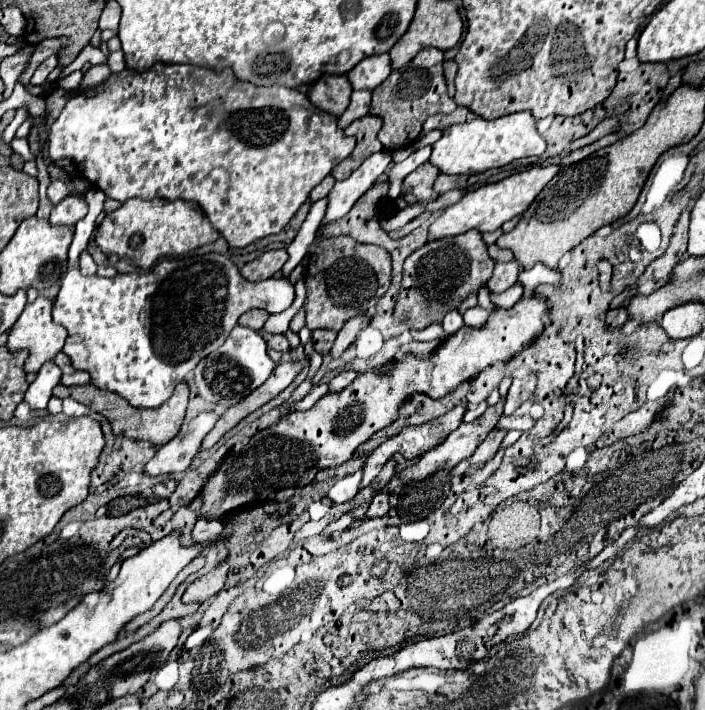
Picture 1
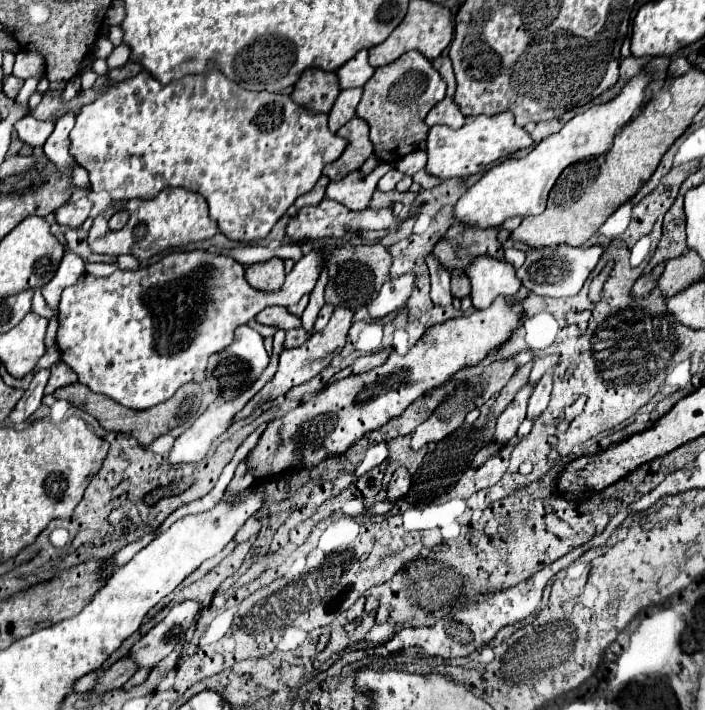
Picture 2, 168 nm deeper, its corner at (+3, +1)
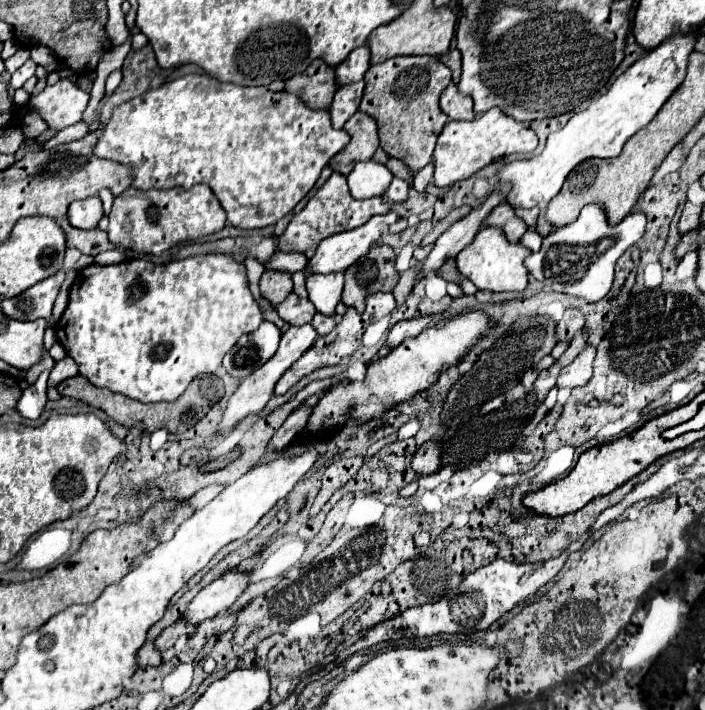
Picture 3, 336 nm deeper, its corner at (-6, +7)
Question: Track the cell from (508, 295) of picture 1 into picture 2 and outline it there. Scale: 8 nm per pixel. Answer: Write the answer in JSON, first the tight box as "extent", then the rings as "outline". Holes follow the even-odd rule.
{"extent":[467,255,521,309],"outline":[[[481,255],[467,265],[467,277],[471,281],[471,299],[473,307],[485,309],[493,303],[495,297],[513,297],[521,283],[515,277],[515,267],[505,259],[493,259]]]}

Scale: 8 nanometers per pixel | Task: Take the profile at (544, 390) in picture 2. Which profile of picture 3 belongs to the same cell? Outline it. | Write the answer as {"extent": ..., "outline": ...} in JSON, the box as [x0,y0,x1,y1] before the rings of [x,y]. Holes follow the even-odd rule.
{"extent":[556,347,596,389],"outline":[[[586,347],[570,365],[566,365],[558,379],[556,379],[556,387],[564,389],[564,387],[580,387],[584,383],[588,383],[590,379],[590,371],[592,371],[592,361],[594,361],[596,349],[594,347]]]}

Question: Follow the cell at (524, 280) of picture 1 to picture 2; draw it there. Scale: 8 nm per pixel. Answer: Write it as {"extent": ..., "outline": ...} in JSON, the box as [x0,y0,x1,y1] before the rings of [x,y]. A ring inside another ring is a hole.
{"extent":[517,245,605,297],"outline":[[[559,245],[559,247],[543,247],[543,249],[529,249],[525,263],[517,269],[519,281],[535,295],[543,297],[573,297],[581,291],[583,283],[591,275],[591,271],[597,267],[601,255],[605,253],[603,245],[591,245],[591,247],[571,247],[571,245]]]}

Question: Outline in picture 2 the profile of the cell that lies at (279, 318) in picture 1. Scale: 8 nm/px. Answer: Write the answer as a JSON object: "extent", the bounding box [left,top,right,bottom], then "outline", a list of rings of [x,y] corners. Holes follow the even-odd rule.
{"extent":[169,331,285,465],"outline":[[[275,331],[275,341],[273,341],[273,355],[271,355],[271,361],[269,361],[269,365],[267,365],[267,371],[263,371],[263,375],[259,375],[259,379],[247,389],[247,391],[243,391],[243,395],[237,395],[235,399],[223,399],[223,397],[219,397],[217,401],[213,401],[211,405],[209,405],[209,409],[179,437],[179,439],[175,439],[175,445],[173,445],[173,449],[171,449],[171,455],[169,455],[169,461],[173,463],[173,465],[185,465],[185,463],[199,463],[205,455],[207,455],[207,451],[209,451],[209,447],[211,447],[211,443],[221,435],[221,433],[225,433],[231,425],[233,425],[233,417],[251,401],[251,397],[267,383],[267,381],[271,381],[271,377],[275,375],[275,371],[277,371],[277,365],[279,365],[279,355],[283,353],[283,343],[285,343],[285,331]]]}

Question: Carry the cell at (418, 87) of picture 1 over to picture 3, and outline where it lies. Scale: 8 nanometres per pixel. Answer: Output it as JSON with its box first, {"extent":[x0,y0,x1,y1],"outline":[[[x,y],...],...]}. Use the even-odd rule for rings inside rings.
{"extent":[360,55,452,173],"outline":[[[398,55],[380,65],[372,65],[364,81],[366,81],[366,89],[360,103],[360,111],[368,113],[376,121],[380,131],[380,147],[390,157],[404,161],[412,169],[412,173],[416,173],[430,161],[438,135],[448,121],[448,117],[440,111],[438,99],[442,91],[448,87],[448,83],[452,81],[452,71],[438,57],[432,57],[432,55]]]}

